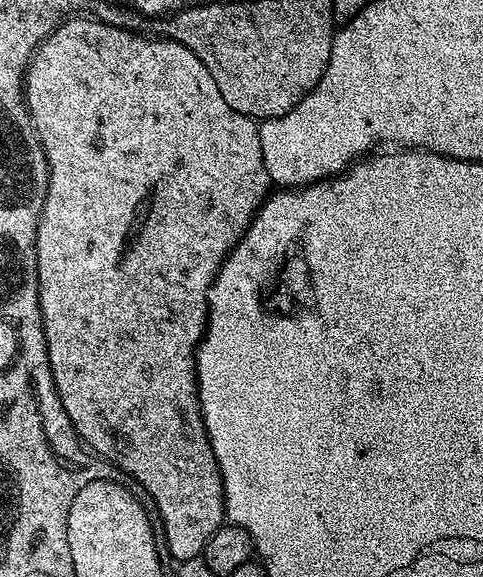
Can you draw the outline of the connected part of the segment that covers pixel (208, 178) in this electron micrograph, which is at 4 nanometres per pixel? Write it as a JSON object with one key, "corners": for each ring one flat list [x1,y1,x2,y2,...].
{"corners":[[71,17,71,18,68,18,68,19,67,19,67,20,66,20,66,21,64,21,64,22,62,22,62,23,60,23,60,24,59,24,59,26,58,26,58,27,56,27,56,28,55,28,55,31,54,31,54,33,53,33,53,34,52,34,52,35,50,35,50,36,49,36,49,37,48,37,48,38,47,38,47,41,46,41,46,43,42,43,42,45,40,45,40,46,39,46,39,48,37,48,37,49,36,49,36,51,35,51,35,56,33,56,33,57,32,57,32,58,31,58,31,64,29,64,29,66,27,66,27,73,26,73,26,76,25,76,25,94,26,94,26,96,27,96,27,108,28,108,28,109,29,109,29,113,30,113,30,114,31,114,31,119,32,119,32,121,34,121,34,122,35,122,35,128,36,128,36,129,37,129,37,133,38,133,38,134,39,134,39,140,40,140,40,141,41,141,41,145,42,145,42,146,43,146,43,148,44,148,44,149,46,149,46,150,47,150,47,172,48,172,48,173,49,173,49,185,48,185,48,186,47,186,47,196,46,196,46,197,45,197,45,205,44,205,44,206,43,206,43,208,42,208,42,209,41,209,41,217,40,217,40,218,39,218,39,224,38,224,38,225,37,225,37,237,36,237,36,238,35,238,35,256,36,256,36,257,37,257,37,277,38,277,38,278,39,278,39,312,40,312,40,313,41,313,41,317,42,317,42,318,43,318,43,332,44,332,44,333,45,333,45,341,46,341,46,342,47,342,47,356,48,356,48,357,49,357,49,365,50,365,50,366,51,366,51,376,52,376,52,377,54,377,54,378,55,378,55,388,56,388,56,389,57,389,57,393,58,393,58,394,59,394,59,400,60,400,60,401,61,401,61,405,62,405,62,406,63,406,63,408,64,408,64,409,65,409,65,413,66,413,66,414,67,414,67,416,68,416,68,417,69,417,69,421,70,421,70,422,71,422,71,424,72,424,72,425,73,425,73,429,74,429,74,430,75,430,75,432,76,432,76,433,77,433,77,434,79,434,79,438,80,438,80,439,82,439,82,440,83,440,83,445,84,445,84,447,86,447,86,448,88,448,88,449,90,449,90,450,91,450,91,451,92,451,92,452,94,452,94,454,96,454,96,455,98,455,98,456,99,456,99,458,100,458,100,459,106,459,106,460,107,460,107,462,109,462,109,463,114,463,114,464,115,464,115,466,116,466,116,467,118,467,118,468,119,468,119,470,120,470,120,472,122,472,122,474,123,474,123,475,124,475,124,476,126,476,126,475,132,475,132,477,133,477,133,478,135,478,135,479,136,479,136,481,137,481,137,482,139,482,139,483,140,483,140,485,141,485,141,486,143,486,143,487,144,487,144,489,145,489,145,490,147,490,147,491,148,491,148,493,149,493,149,494,151,494,151,499,152,499,152,501,153,501,153,502,155,502,155,507,156,507,156,509,157,509,157,510,159,510,159,515,160,515,160,517,161,517,161,518,163,518,163,531,162,531,162,527,161,527,161,535,162,535,162,538,163,538,163,535,164,535,164,537,165,537,165,538,167,538,167,551,168,551,168,553,169,553,169,554,171,554,171,555,172,555,172,557,173,557,173,558,175,558,175,559,176,559,176,561,182,561,182,560,185,560,185,559,198,559,198,557,199,557,199,556,200,556,200,555,202,555,202,554,203,554,203,550,204,550,204,549,205,549,205,545,206,545,206,544,207,544,207,542,208,542,208,541,209,541,209,537,213,537,213,533,217,533,217,529,218,529,218,528,219,528,219,527,222,527,222,526,224,526,224,523,225,523,225,512,224,512,224,510,223,510,223,478,222,478,222,477,221,477,221,473,220,473,220,472,219,472,219,466,218,466,218,465,217,465,217,457,216,457,216,456,215,456,215,454,214,454,214,453,213,453,213,449,212,449,212,448,211,448,211,442,210,442,210,441,209,441,209,437,208,437,208,436,207,436,207,430,206,430,206,429,205,429,205,425,204,425,204,424,203,424,203,414,202,414,202,413,201,413,201,409,200,409,200,408,199,408,199,384,198,384,198,382,197,382,197,380,196,380,196,377,195,377,195,352,196,352,196,351,198,351,198,350,199,350,199,342,200,342,200,341,202,341,202,340,203,340,203,334,205,334,205,333,206,333,206,332,207,332,207,294,208,294,208,293,210,293,210,292,211,292,211,287,212,287,212,286,213,286,213,285,214,285,214,283,215,283,215,278,216,278,216,277,217,277,217,273,218,273,218,272,219,272,219,270,220,270,220,269,221,269,221,265,222,265,222,264,223,264,223,262,225,262,225,260,226,260,226,259,227,259,227,257,228,257,228,255,230,255,230,254,231,254,231,250,233,250,233,248,234,248,234,247,235,247,235,246,237,246,237,244,238,244,238,243,239,243,239,241,240,241,240,239,242,239,242,238,243,238,243,236,244,236,244,235,246,235,246,233,247,233,247,230,248,230,248,229,250,229,250,227,251,227,251,223,252,223,252,222,253,222,253,221,254,221,254,219,255,219,255,215,256,215,256,214,257,214,257,212,259,212,259,206,260,206,260,205,261,205,261,204,263,204,263,200,264,200,264,199,266,199,266,198,267,198,267,196,268,196,268,194,269,194,269,192,270,192,270,191,271,191,271,190,272,190,272,187,273,187,273,184,272,184,272,182,271,182,271,178,270,178,270,177,269,177,269,173,268,173,268,172,267,172,267,170,266,170,266,169,265,169,265,161,264,161,264,160,263,160,263,153,262,153,262,151,261,151,261,137,260,137,260,136,259,136,259,123,258,123,258,122,256,122,256,120,254,120,254,119,251,119,251,118,249,118,249,117,248,117,248,116,247,116,247,115,246,115,246,114,245,114,245,113,237,113,237,109,233,109,233,108,232,108,232,107,231,107,231,106,230,106,230,105,229,105,229,101,225,101,225,97,221,97,221,89,217,89,217,81,213,81,213,73,209,73,209,69,208,69,208,68,207,68,207,66,205,66,205,65,204,65,204,63,203,63,203,62,202,62,202,61,201,61,201,57,197,57,197,53,193,53,193,52,192,52,192,51,190,51,190,49,188,49,188,48,187,48,187,47,186,47,186,46,185,46,185,45,181,45,181,44,180,44,180,43,179,43,179,42,178,42,178,41,177,41,177,40,175,40,175,39,168,39,168,38,166,38,166,37,158,37,158,38,159,38,159,39,146,39,146,37,145,37,145,36,143,36,143,35,134,35,134,34,135,34,135,33,136,33,136,32,135,32,135,31,134,31,134,30,131,30,131,29,128,29,128,28,126,28,126,27,114,27,114,26,113,26,113,25,109,25,109,24,108,24,108,23,102,23,102,21,100,21,100,20,99,20,99,19,92,19,92,18,90,18,90,17,84,17,84,19,75,19,75,18,76,18,76,17]]}

